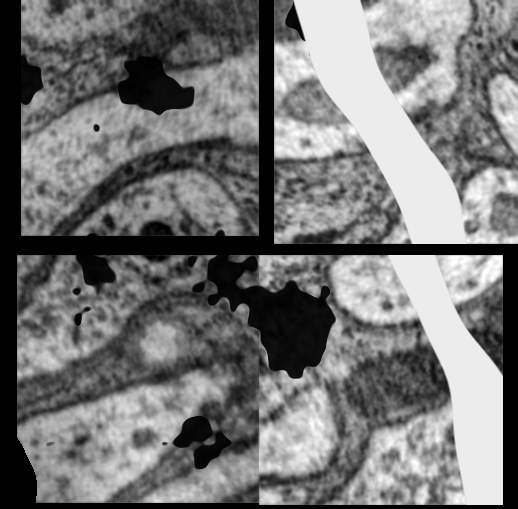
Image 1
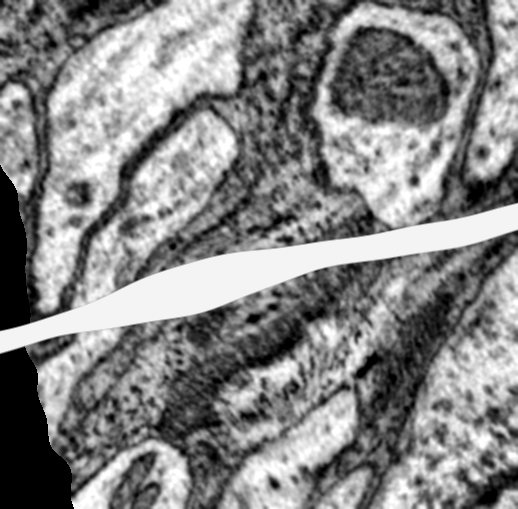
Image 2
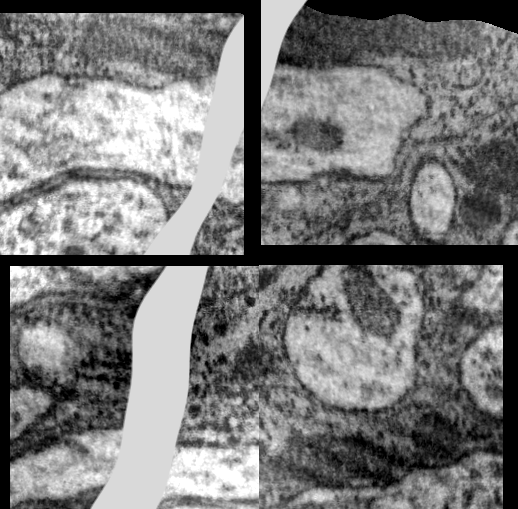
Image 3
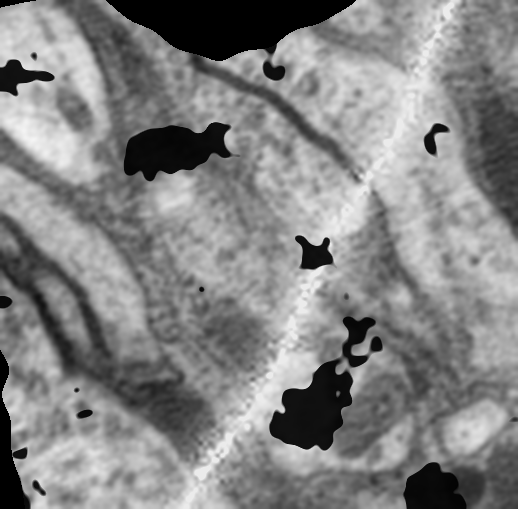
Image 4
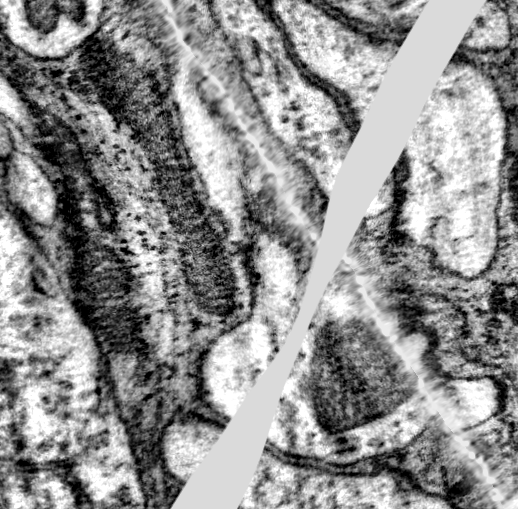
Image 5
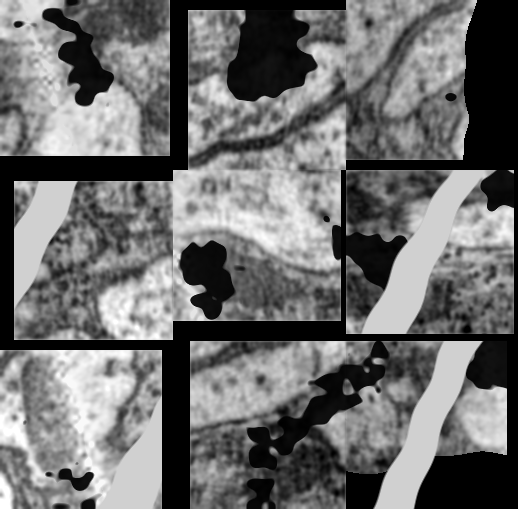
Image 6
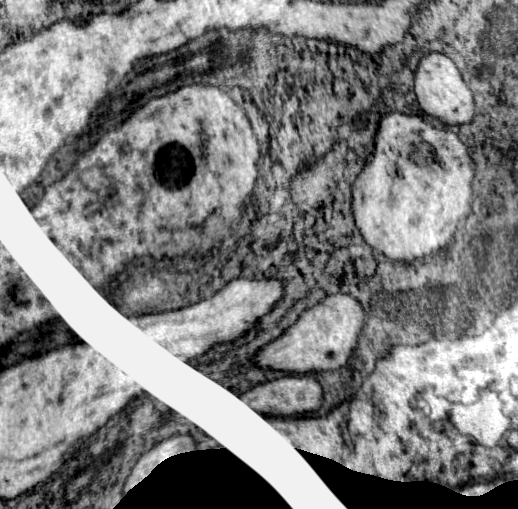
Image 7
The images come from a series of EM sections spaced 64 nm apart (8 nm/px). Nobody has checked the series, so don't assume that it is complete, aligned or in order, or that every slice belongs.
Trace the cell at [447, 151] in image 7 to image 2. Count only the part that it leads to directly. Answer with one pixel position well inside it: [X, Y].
[404, 181]

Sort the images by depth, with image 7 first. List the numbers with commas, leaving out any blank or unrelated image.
7, 1, 3, 4, 6, 2, 5

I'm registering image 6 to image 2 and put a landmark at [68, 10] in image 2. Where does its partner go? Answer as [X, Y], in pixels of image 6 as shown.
[305, 306]

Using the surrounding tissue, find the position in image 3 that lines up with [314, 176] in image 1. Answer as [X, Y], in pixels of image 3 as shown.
[287, 198]

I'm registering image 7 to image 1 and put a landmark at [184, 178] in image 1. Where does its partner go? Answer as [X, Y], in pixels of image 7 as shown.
[197, 88]

